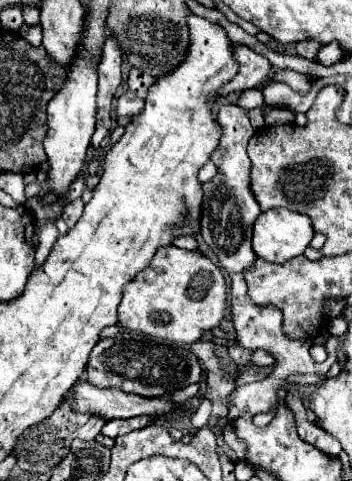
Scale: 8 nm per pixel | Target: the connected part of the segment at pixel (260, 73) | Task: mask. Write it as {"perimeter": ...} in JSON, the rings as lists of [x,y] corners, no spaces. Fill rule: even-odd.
{"perimeter":[[[236,45],[234,57],[240,65],[240,71],[228,85],[224,85],[222,95],[228,95],[232,91],[246,91],[252,87],[260,87],[268,81],[270,71],[272,71],[272,65],[268,63],[268,59],[264,59],[262,55],[256,55],[252,49],[244,45]]]}

